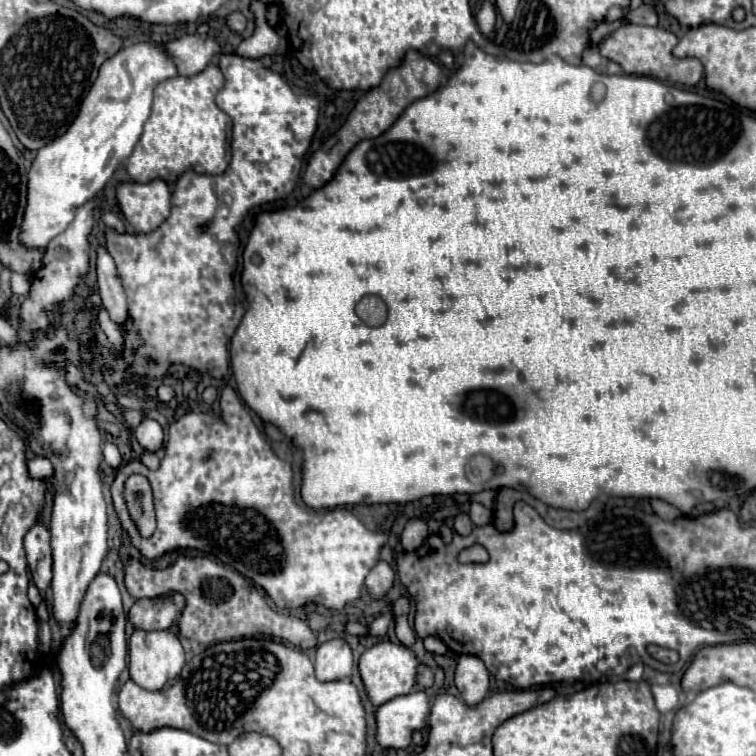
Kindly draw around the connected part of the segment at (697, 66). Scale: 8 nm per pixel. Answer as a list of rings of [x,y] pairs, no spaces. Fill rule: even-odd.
[[[621,25],[601,43],[601,55],[619,63],[623,71],[629,75],[647,75],[667,83],[693,87],[703,77],[703,65],[695,57],[687,57],[687,59],[673,57],[671,49],[675,45],[677,45],[677,37],[665,29],[643,27],[643,25]]]

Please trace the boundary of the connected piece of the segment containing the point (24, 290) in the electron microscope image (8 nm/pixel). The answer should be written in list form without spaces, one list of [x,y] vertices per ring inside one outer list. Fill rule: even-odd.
[[[13,273],[11,277],[11,289],[15,295],[23,295],[27,297],[29,295],[29,277],[27,275],[21,275],[21,273]]]

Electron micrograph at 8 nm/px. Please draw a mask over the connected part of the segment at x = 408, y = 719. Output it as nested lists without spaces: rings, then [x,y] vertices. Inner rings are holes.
[[[423,691],[387,701],[375,711],[375,741],[383,749],[405,749],[411,743],[411,733],[427,727],[427,715],[429,699]]]

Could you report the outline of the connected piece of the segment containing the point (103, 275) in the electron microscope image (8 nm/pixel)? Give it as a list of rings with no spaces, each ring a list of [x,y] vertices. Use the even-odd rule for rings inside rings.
[[[103,245],[97,247],[97,283],[99,283],[103,305],[107,307],[111,319],[117,325],[123,325],[127,321],[125,293],[115,269],[115,261]]]

